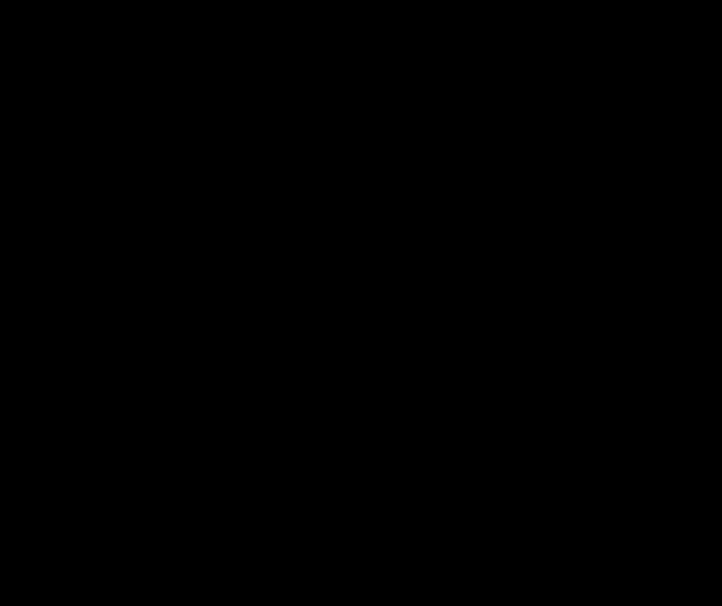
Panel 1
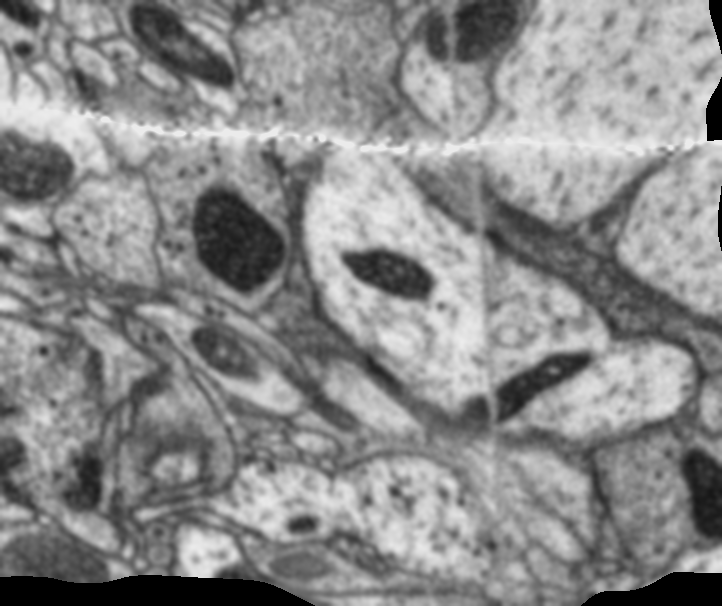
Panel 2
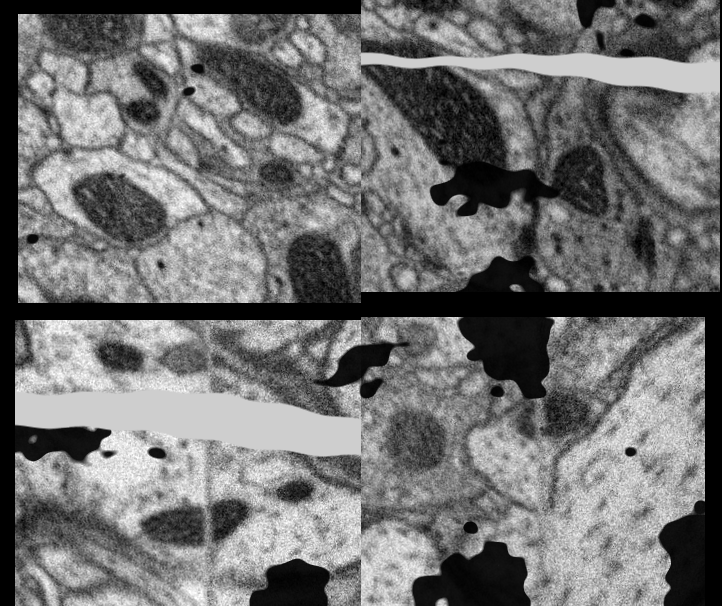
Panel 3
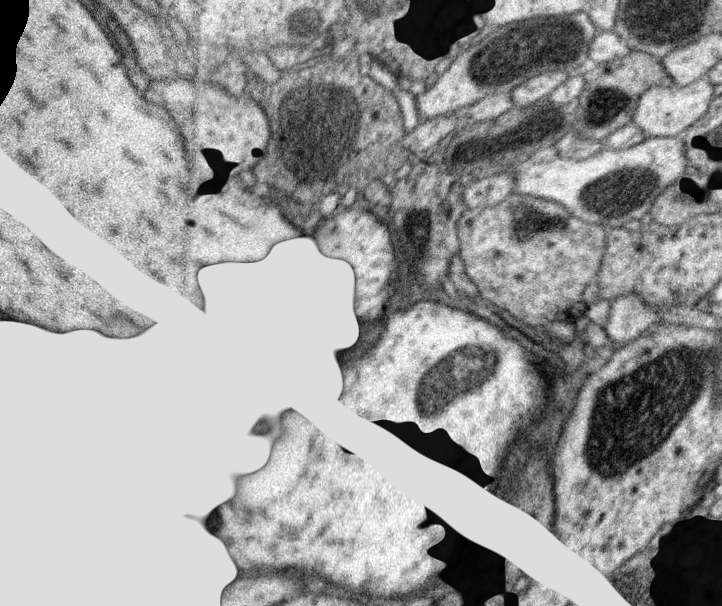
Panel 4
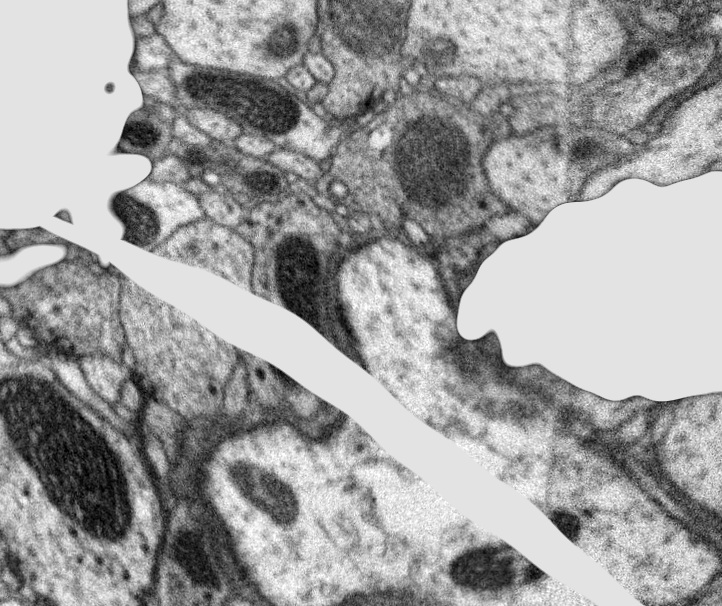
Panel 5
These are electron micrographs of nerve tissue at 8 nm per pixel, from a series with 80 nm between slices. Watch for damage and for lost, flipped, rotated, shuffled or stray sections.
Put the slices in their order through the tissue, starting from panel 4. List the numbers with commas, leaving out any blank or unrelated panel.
4, 5, 3, 2

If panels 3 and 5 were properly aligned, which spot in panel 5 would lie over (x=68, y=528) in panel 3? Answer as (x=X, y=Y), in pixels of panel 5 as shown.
(x=377, y=575)

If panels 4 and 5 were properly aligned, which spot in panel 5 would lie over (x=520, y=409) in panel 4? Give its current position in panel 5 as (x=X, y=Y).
(x=198, y=506)

